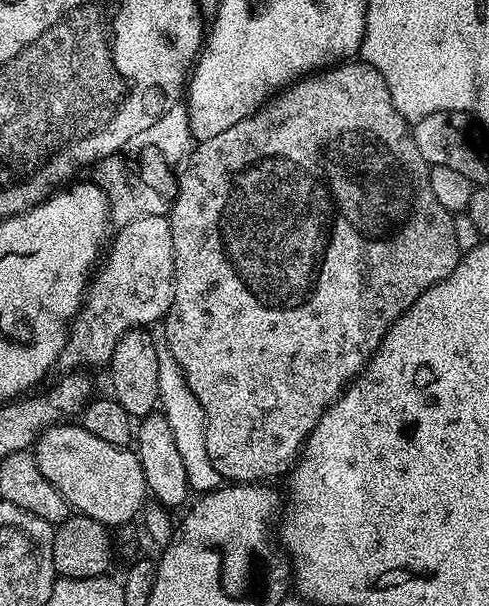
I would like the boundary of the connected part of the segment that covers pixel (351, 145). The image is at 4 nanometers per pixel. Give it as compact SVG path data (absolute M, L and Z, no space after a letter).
M346 60L337 66L307 74L305 78L299 78L297 82L290 83L289 86L269 99L262 109L254 114L249 114L244 120L240 120L240 124L232 124L232 128L228 128L228 132L220 132L220 136L212 136L212 140L204 140L195 145L190 155L190 161L185 163L178 179L178 195L173 199L168 210L170 227L172 228L172 248L174 249L174 299L170 305L170 311L166 313L164 319L164 327L166 326L164 345L172 352L176 364L180 364L180 368L188 380L188 388L192 388L196 400L200 400L200 408L204 408L208 460L212 460L216 472L220 472L220 476L227 483L258 484L263 480L274 480L270 478L276 477L277 474L283 473L282 475L285 475L293 467L298 455L301 454L307 436L312 432L312 428L316 428L322 413L362 373L362 369L370 361L374 351L377 350L386 333L392 328L394 321L408 308L412 308L412 304L416 304L416 300L424 291L435 286L440 280L447 278L452 272L452 268L456 268L460 251L457 246L456 228L454 227L455 215L449 214L436 201L430 183L430 167L430 163L424 160L424 156L420 156L420 148L416 148L414 135L407 119L402 118L400 112L396 112L396 108L392 104L392 96L388 92L388 84L384 84L382 74L361 60Z

